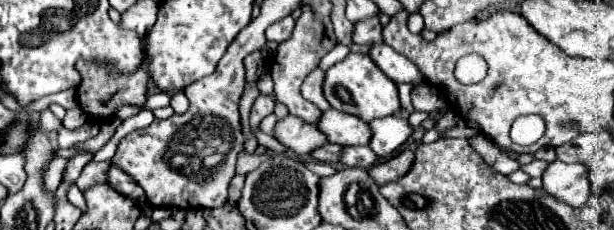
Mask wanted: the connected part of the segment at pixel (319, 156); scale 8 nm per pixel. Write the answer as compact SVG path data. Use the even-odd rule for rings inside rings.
M326 143L326 147L316 149L314 153L310 153L312 159L324 161L324 163L338 163L340 155L342 155L342 147L340 145L332 145L332 143Z

